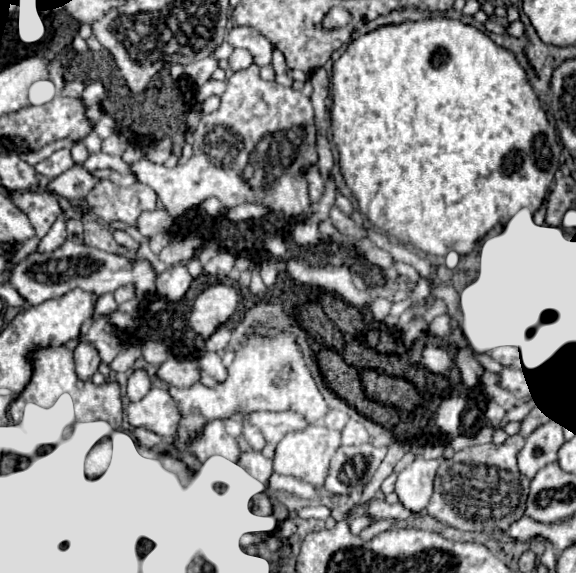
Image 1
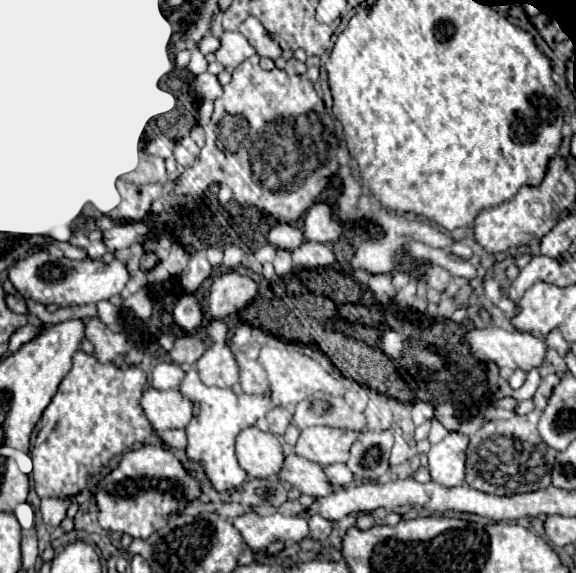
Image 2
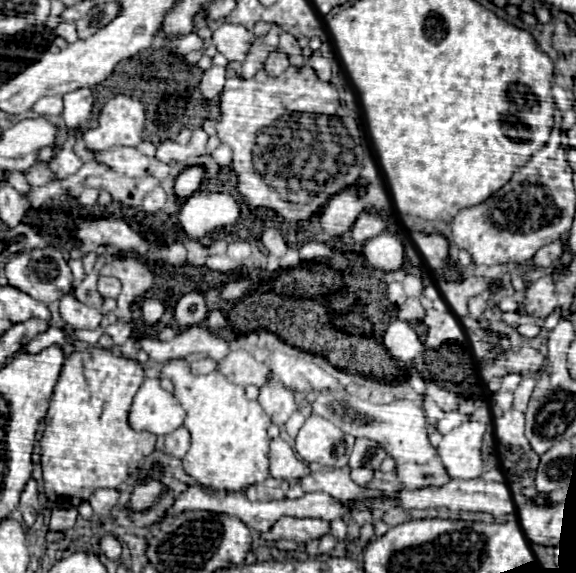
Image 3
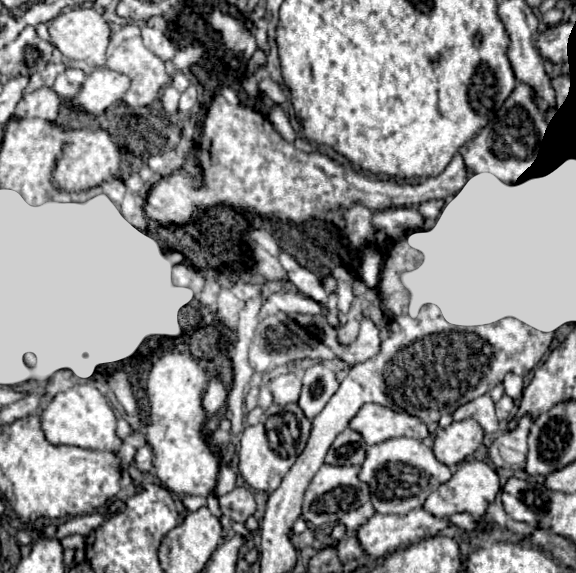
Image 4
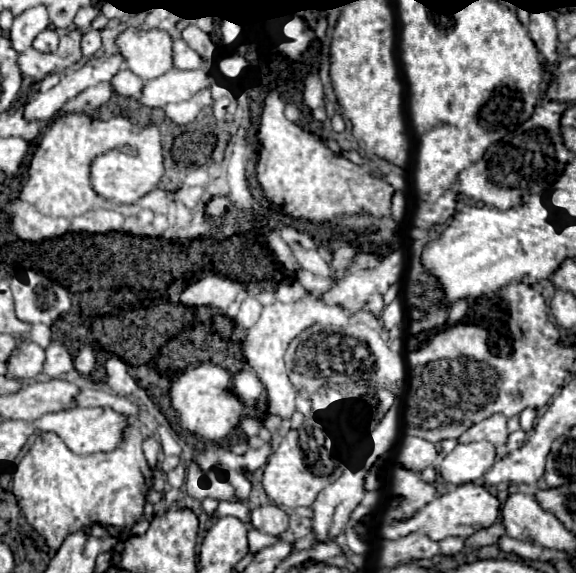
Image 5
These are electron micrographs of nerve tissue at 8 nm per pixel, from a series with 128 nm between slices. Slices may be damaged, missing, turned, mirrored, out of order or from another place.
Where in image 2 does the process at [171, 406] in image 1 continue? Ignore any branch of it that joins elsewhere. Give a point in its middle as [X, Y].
[167, 410]

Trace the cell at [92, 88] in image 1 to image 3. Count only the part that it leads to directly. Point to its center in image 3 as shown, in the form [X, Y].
[79, 102]

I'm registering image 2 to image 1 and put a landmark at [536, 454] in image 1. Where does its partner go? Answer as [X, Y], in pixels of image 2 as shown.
[563, 427]

